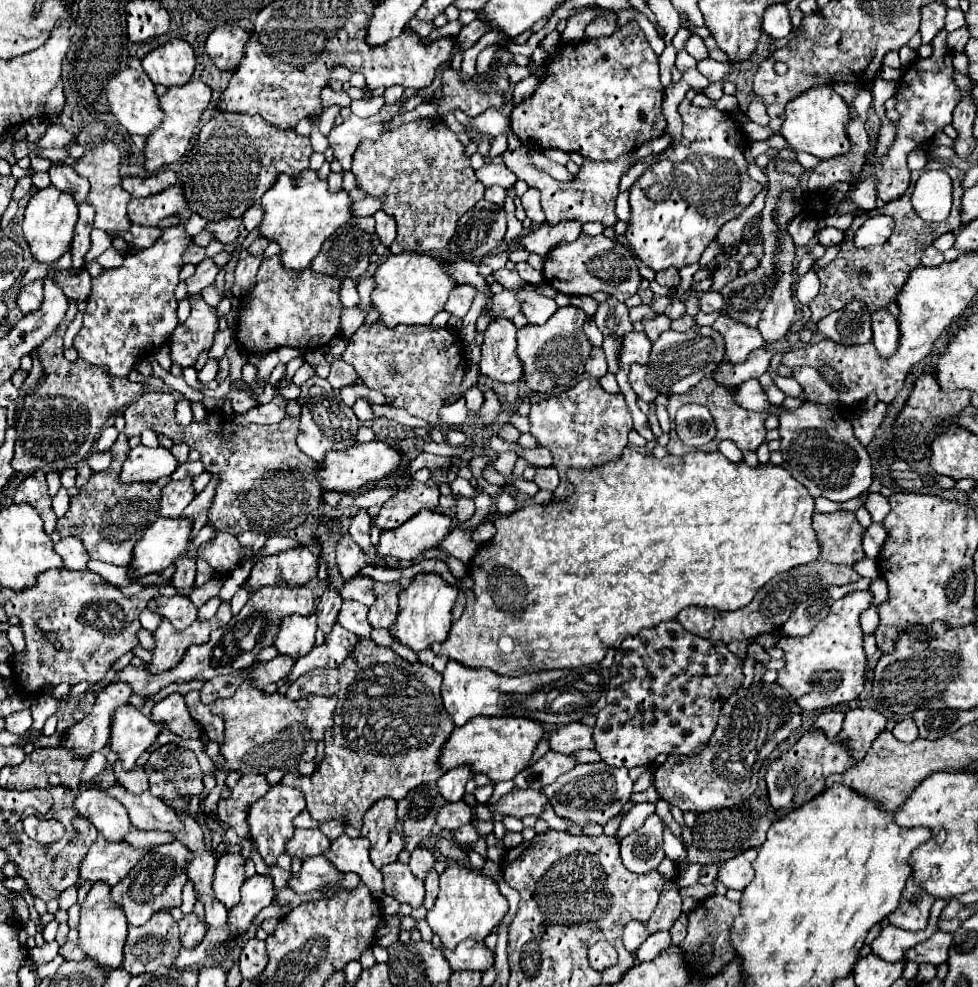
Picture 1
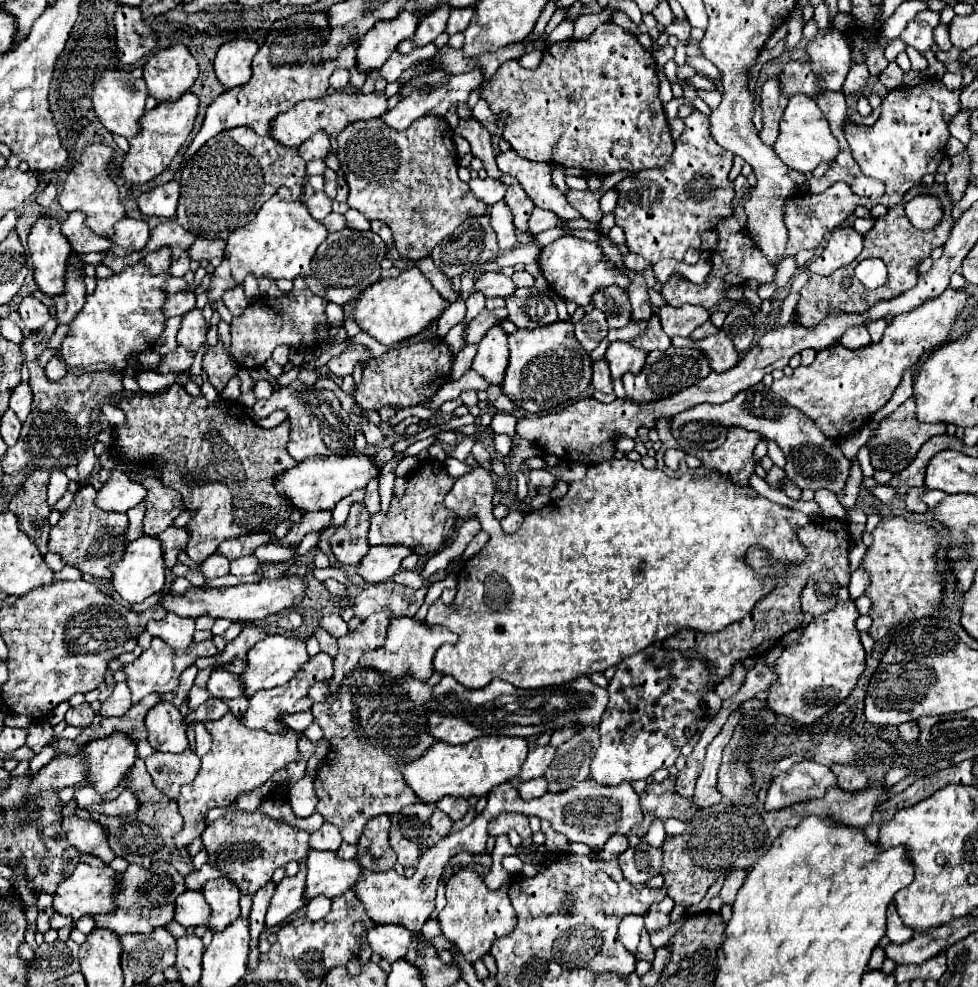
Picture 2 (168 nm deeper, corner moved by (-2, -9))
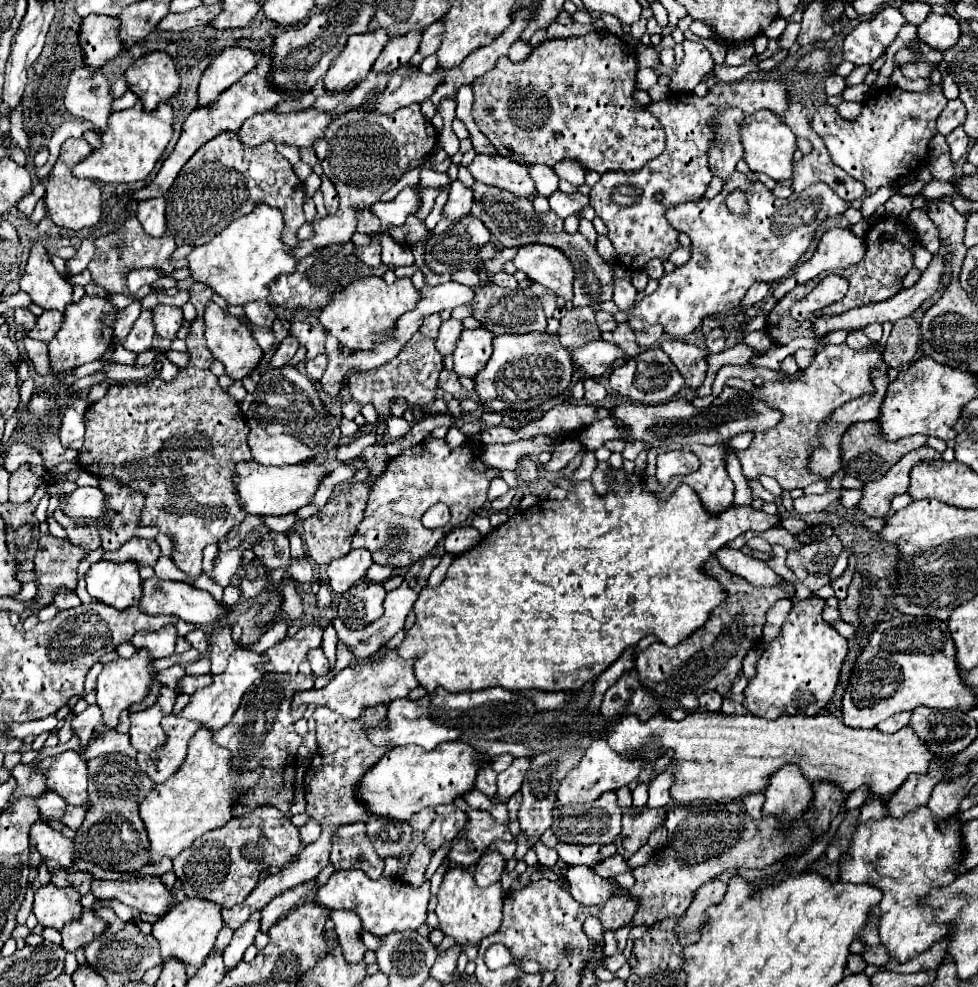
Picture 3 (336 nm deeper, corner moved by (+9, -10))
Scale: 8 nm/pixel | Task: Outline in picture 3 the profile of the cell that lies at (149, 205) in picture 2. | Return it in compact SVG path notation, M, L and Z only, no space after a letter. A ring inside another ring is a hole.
M152 198L138 202L136 218L150 236L162 236L166 232L164 220L164 198Z

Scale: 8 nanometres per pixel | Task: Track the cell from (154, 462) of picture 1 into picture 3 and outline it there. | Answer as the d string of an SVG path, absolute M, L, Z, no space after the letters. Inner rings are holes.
M98 486L76 488L70 494L64 512L72 518L102 518L108 514L108 498Z

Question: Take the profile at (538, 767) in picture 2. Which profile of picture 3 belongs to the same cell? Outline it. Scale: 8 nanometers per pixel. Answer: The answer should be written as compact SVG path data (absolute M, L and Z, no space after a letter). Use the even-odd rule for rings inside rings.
M514 758L514 762L498 774L498 794L496 794L496 802L506 802L514 792L520 790L524 774L528 770L530 760L528 758Z

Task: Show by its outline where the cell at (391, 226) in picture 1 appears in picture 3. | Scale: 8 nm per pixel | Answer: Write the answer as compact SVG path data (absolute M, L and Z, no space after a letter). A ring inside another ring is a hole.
M362 210L358 212L358 232L364 232L364 234L370 234L370 232L376 232L380 228L378 224L380 220L370 212L370 210Z

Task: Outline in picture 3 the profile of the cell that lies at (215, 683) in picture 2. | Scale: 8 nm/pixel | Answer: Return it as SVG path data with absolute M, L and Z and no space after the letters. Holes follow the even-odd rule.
M206 674L206 676L184 676L180 680L180 690L184 694L194 694L196 690L208 688L208 684L212 684L212 676L210 674Z

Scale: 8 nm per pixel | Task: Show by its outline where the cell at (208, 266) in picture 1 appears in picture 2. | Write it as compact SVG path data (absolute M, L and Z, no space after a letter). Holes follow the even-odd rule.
M175 293L167 297L167 307L163 307L163 313L169 317L185 315L195 307L195 293Z

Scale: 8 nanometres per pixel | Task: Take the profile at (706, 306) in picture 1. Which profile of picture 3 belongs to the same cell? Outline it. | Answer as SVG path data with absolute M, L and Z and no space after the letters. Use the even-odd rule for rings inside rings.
M654 324L652 328L644 328L640 332L636 332L638 336L638 344L644 348L654 348L658 344L658 340L664 336L664 330L660 328L660 324Z

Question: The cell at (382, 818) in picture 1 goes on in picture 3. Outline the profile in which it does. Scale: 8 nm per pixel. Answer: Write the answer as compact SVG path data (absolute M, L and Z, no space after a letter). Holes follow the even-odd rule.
M354 822L340 828L334 836L334 846L330 852L330 862L336 870L348 870L348 868L360 868L370 878L382 876L384 860L376 854L372 848L368 836L366 836L366 824Z

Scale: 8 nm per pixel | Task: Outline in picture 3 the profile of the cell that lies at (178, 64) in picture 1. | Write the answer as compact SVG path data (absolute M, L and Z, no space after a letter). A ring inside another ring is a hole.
M150 52L138 58L126 70L126 80L148 110L170 100L180 88L180 74L166 52Z

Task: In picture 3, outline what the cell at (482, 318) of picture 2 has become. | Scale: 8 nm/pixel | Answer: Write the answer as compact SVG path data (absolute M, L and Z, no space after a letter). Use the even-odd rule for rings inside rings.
M452 318L452 320L446 320L446 322L442 324L440 336L436 338L436 348L438 348L438 352L440 352L442 356L454 352L456 342L458 342L462 330L464 330L462 322L460 322L460 320L454 320L454 318Z

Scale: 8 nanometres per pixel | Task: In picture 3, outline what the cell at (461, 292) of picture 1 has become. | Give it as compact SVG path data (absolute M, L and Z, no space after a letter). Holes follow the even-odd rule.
M432 314L432 316L426 316L426 318L424 318L424 322L422 322L422 326L420 326L420 332L422 332L424 336L436 340L440 326L442 326L440 314Z

